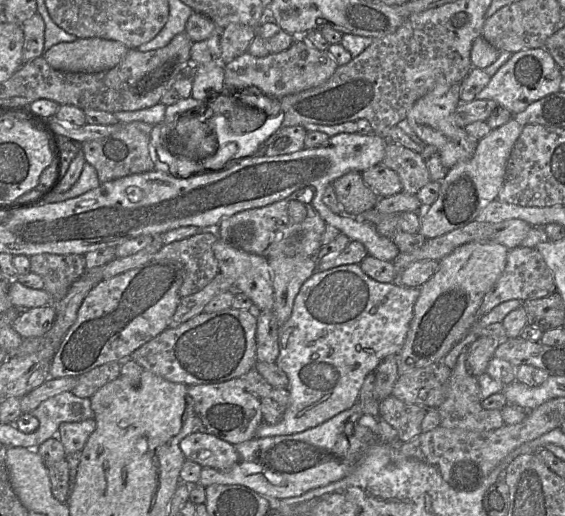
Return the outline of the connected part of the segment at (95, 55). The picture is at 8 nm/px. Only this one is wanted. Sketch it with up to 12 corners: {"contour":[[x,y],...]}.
{"contour":[[102,38],[52,46],[43,57],[54,69],[101,72],[129,48]]}

